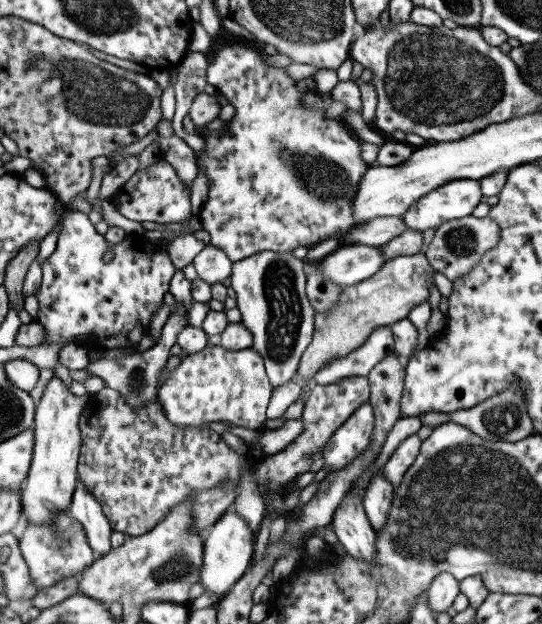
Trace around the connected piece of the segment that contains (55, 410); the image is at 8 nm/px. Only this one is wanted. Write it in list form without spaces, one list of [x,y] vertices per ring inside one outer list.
[[[53,375],[45,384],[43,393],[35,405],[32,431],[34,446],[29,471],[20,488],[20,504],[26,521],[33,525],[53,523],[53,515],[70,504],[77,475],[80,433],[78,416],[89,396],[75,396],[57,376]]]

